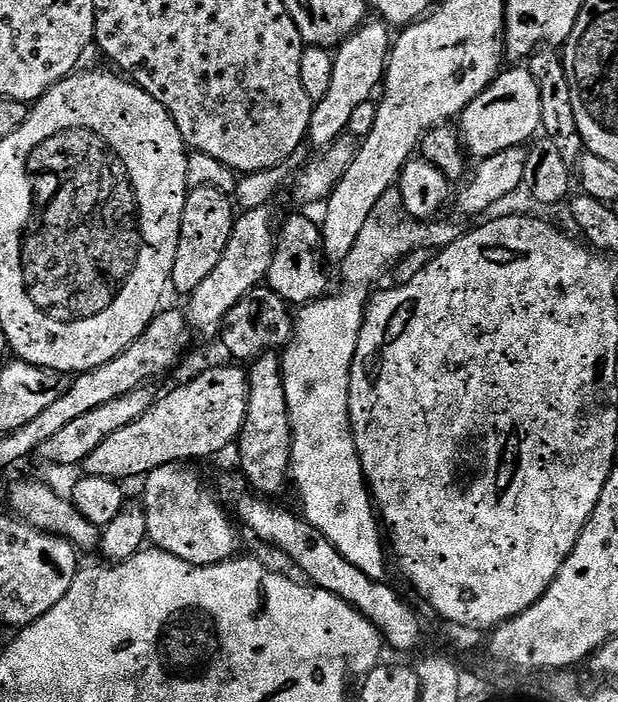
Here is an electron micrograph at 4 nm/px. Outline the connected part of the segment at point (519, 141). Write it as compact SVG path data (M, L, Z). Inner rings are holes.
M512 66L509 72L508 69L501 71L492 85L482 90L482 94L460 113L458 131L465 149L471 155L473 152L476 158L483 158L527 145L541 131L541 118L542 98L538 94L538 82L534 82L527 67Z

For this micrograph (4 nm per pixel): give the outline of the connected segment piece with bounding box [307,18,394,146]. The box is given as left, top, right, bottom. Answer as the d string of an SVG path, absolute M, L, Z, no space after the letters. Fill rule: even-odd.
M372 18L360 25L350 38L346 38L334 52L334 74L326 98L315 101L307 143L331 146L348 132L350 118L357 106L373 99L381 87L388 66L388 53L394 43L388 37L389 25L379 18Z

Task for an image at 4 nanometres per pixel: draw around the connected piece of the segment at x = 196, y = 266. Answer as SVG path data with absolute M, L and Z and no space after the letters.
M214 187L193 188L186 198L186 206L182 210L182 226L178 234L178 254L174 254L174 270L171 287L183 294L191 294L202 286L209 274L218 266L222 258L222 250L226 250L226 242L230 242L230 234L236 225L237 213L232 212L233 197Z

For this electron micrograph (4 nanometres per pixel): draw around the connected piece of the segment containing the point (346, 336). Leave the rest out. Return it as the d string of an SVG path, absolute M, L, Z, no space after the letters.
M399 187L392 188L374 206L374 214L366 218L354 250L344 259L344 285L337 290L336 296L325 294L311 304L303 305L295 317L296 329L292 331L292 340L283 349L284 385L286 386L286 406L290 410L292 427L292 471L294 492L301 496L300 504L305 520L319 527L322 534L328 535L335 548L350 553L356 562L380 560L386 556L386 548L380 545L382 528L374 511L372 493L368 491L368 482L364 479L362 462L358 458L356 439L352 437L352 419L350 418L350 372L354 356L358 350L358 336L362 330L368 302L374 295L376 283L402 258L408 258L408 239L414 235L414 224L406 215L402 206Z

